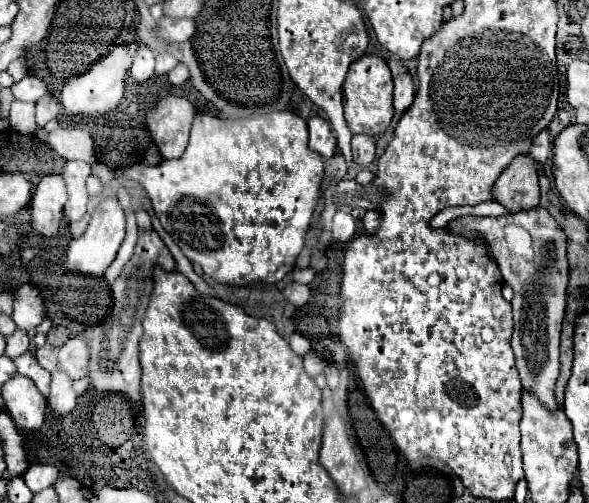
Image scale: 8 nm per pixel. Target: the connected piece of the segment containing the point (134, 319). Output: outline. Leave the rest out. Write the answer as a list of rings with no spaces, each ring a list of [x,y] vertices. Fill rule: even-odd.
[[[149,230],[145,234],[139,232],[139,240],[135,246],[135,254],[123,266],[123,272],[113,282],[111,290],[115,296],[115,306],[111,316],[91,330],[89,348],[91,348],[91,362],[89,362],[89,378],[97,392],[117,392],[129,396],[135,408],[141,406],[141,368],[139,368],[139,338],[143,334],[141,320],[147,310],[147,302],[153,290],[153,270],[161,268],[165,272],[175,270],[175,260],[159,234]]]

